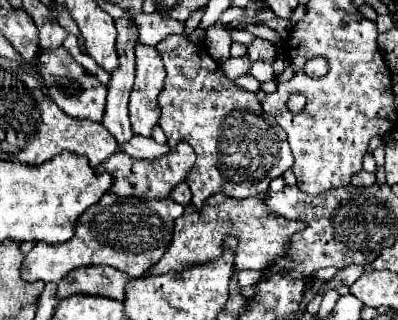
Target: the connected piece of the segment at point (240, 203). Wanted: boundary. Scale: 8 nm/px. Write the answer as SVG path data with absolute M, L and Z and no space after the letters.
M214 194L210 200L206 200L202 210L196 210L194 204L186 206L184 214L176 220L174 236L166 254L154 268L150 268L150 274L166 274L170 270L182 272L192 264L202 264L216 258L222 252L222 242L228 234L238 238L234 260L234 266L238 270L266 270L270 264L274 264L274 260L282 258L290 236L302 228L302 220L274 216L274 212L266 208L266 196L254 196L250 200L230 200L230 196Z

